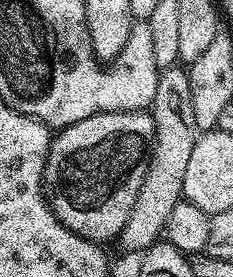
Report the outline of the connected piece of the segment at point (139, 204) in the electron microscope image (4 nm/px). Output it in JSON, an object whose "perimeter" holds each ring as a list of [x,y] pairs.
{"perimeter":[[[173,66],[161,71],[160,81],[154,90],[150,115],[154,122],[156,139],[152,141],[148,169],[140,193],[134,202],[134,208],[130,210],[130,218],[118,237],[118,244],[133,254],[145,252],[151,244],[161,239],[166,218],[170,218],[170,210],[174,210],[174,206],[184,195],[186,165],[190,162],[190,153],[194,151],[198,133],[192,122],[188,73],[183,67]]]}

